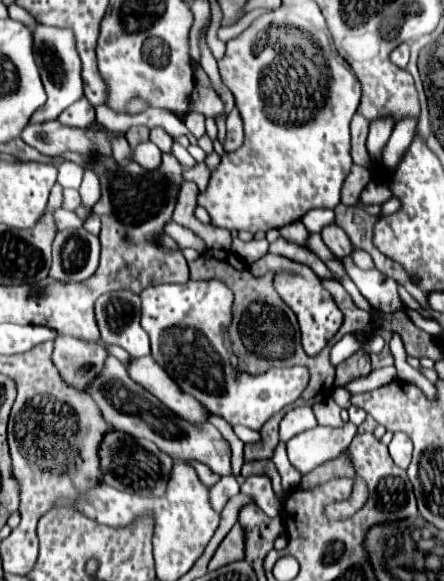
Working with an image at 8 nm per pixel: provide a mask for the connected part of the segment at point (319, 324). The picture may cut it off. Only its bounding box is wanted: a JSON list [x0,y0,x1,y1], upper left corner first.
[250,254,342,356]

